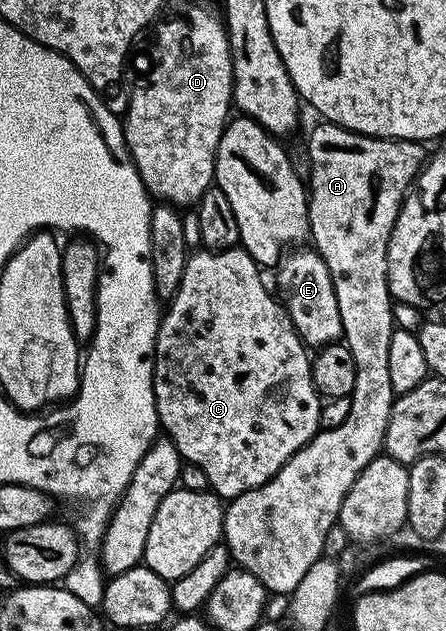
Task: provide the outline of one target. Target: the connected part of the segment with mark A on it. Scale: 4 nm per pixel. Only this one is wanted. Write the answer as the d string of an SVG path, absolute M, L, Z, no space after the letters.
M317 123L313 130L309 133L309 177L307 173L307 196L309 198L309 237L311 238L312 248L317 250L317 254L323 259L323 263L327 263L327 271L331 275L331 283L335 287L335 303L339 303L339 319L343 319L343 343L351 351L351 356L355 359L355 387L353 392L349 394L351 399L351 411L347 414L347 419L343 419L343 423L339 423L339 427L331 427L330 429L321 429L316 433L306 445L301 448L298 453L294 453L292 457L286 461L285 465L272 479L265 481L259 487L249 489L245 493L240 493L238 497L232 498L224 506L225 524L223 526L223 544L229 548L230 558L240 568L245 569L255 577L268 590L270 594L284 593L290 595L293 593L303 575L307 574L307 569L311 567L316 560L323 557L325 548L323 547L323 539L327 535L327 531L331 531L333 525L338 524L341 515L341 504L347 495L347 491L351 491L351 483L355 483L355 479L359 475L359 471L363 471L363 467L367 467L367 463L371 463L371 459L375 459L385 448L385 436L387 435L387 423L391 419L391 411L393 410L393 402L395 394L391 387L391 335L395 328L393 322L393 296L389 294L389 280L387 279L387 251L389 250L389 236L395 227L395 219L401 210L401 204L405 202L405 194L413 188L413 183L417 179L427 160L427 149L420 141L395 141L384 137L368 137L362 133L352 133L351 130L343 128L341 125L332 123Z

